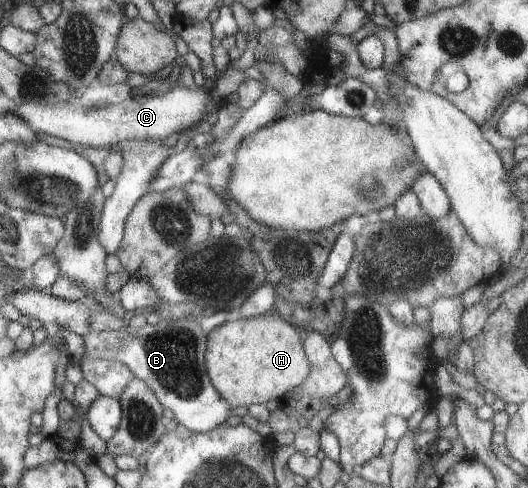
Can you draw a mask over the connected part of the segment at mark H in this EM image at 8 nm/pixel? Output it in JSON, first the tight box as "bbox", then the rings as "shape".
{"bbox":[204,314,309,407],"shape":[[[261,314],[255,317],[225,321],[206,334],[204,366],[207,377],[216,393],[230,407],[249,407],[280,400],[290,389],[307,377],[309,362],[303,353],[301,339],[293,323],[287,323],[277,314]]]}

